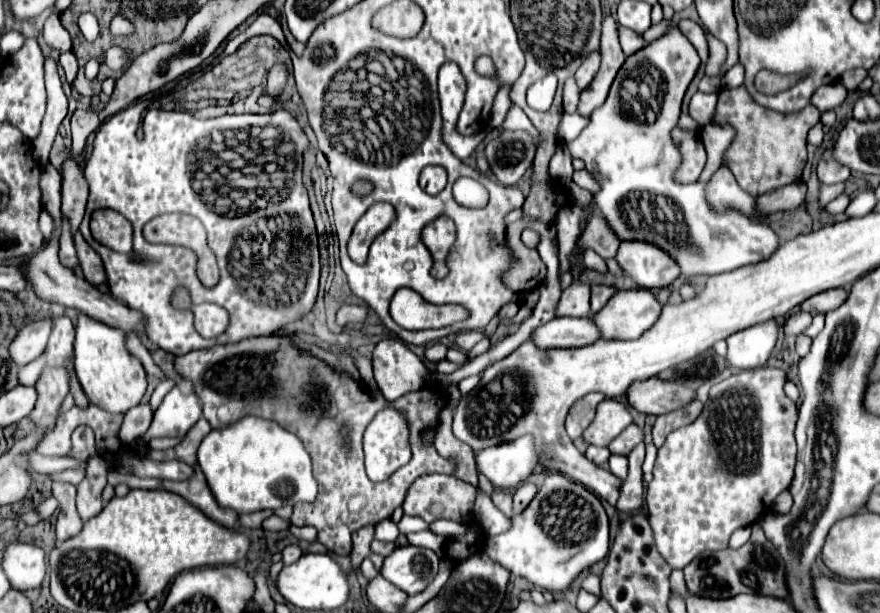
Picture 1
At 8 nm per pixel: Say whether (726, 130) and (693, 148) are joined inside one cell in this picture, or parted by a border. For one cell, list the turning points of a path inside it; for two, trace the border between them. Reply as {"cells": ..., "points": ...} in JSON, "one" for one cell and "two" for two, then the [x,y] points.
{"cells":"two","points":[[698,131],[700,133],[702,142],[704,143],[704,148],[707,152],[707,162],[704,171],[702,172],[702,175],[699,177],[698,182]]}

